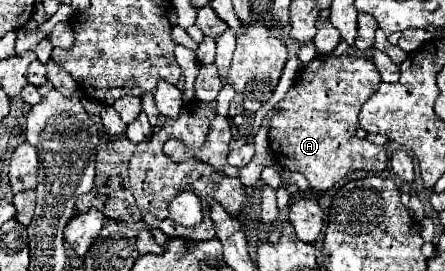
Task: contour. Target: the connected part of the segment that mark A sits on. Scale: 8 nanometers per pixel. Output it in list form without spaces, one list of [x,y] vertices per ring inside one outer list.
[[[327,54],[327,56],[315,56],[307,66],[299,66],[293,86],[287,90],[285,98],[275,106],[277,114],[273,114],[267,122],[269,150],[273,154],[273,160],[289,172],[301,172],[309,180],[311,188],[321,192],[331,190],[341,178],[345,178],[349,172],[355,170],[383,172],[387,168],[385,148],[355,136],[359,110],[369,100],[369,96],[377,90],[379,82],[381,76],[377,74],[373,60],[365,56]]]

